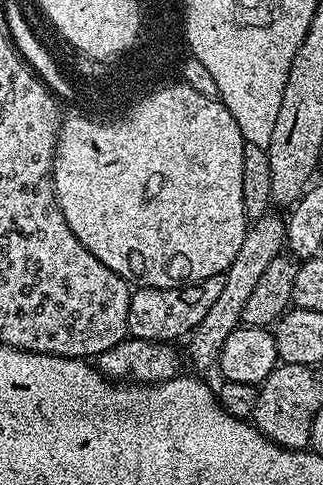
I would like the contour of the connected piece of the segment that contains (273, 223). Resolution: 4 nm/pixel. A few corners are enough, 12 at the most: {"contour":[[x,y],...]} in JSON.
{"contour":[[269,211],[248,228],[222,274],[217,303],[189,334],[197,368],[218,362],[257,279],[284,249]]}

